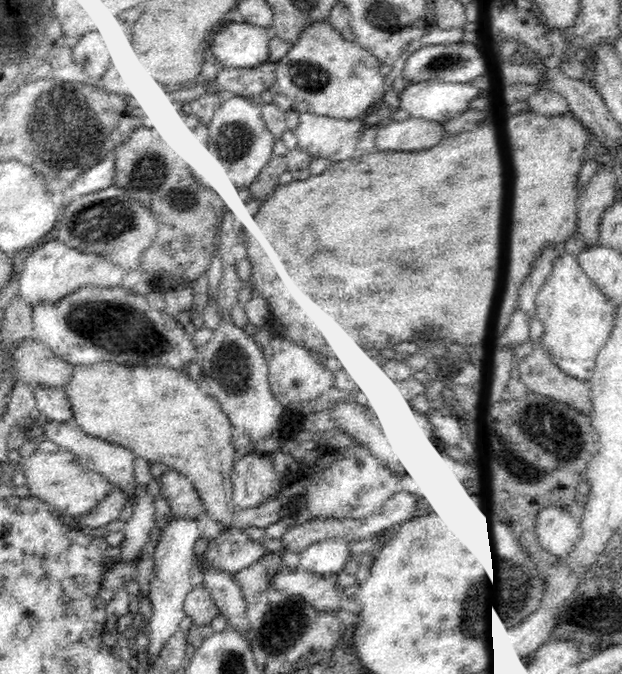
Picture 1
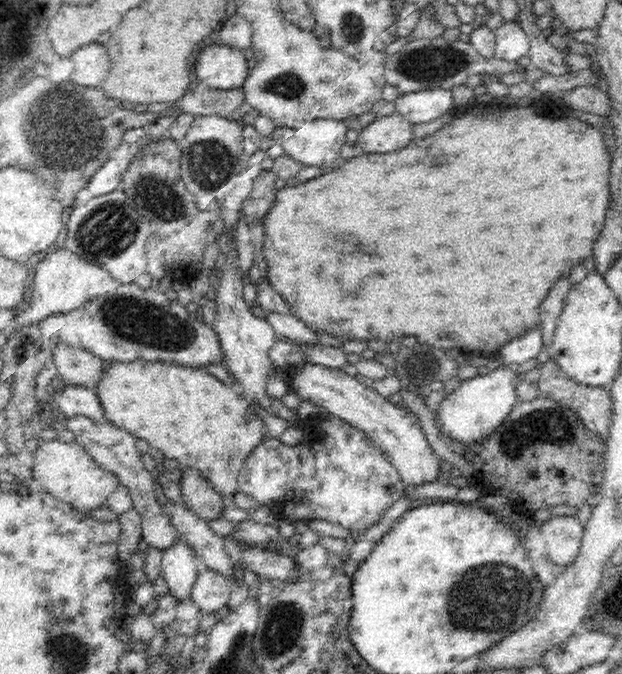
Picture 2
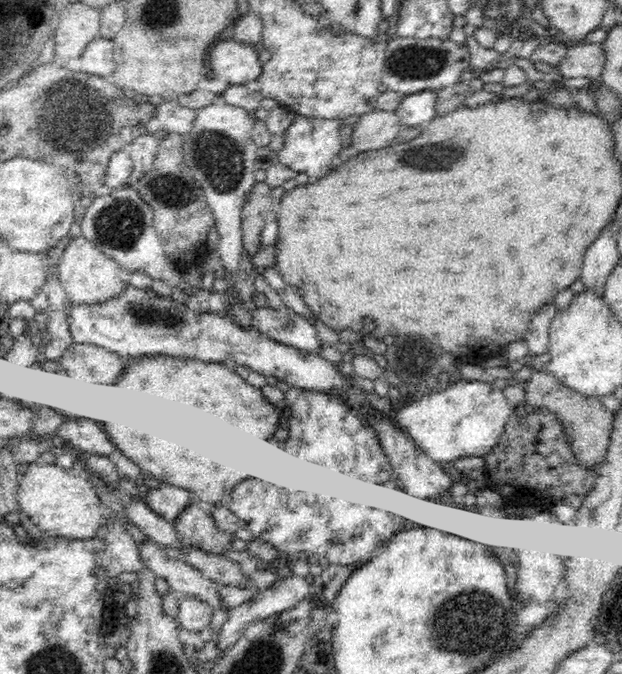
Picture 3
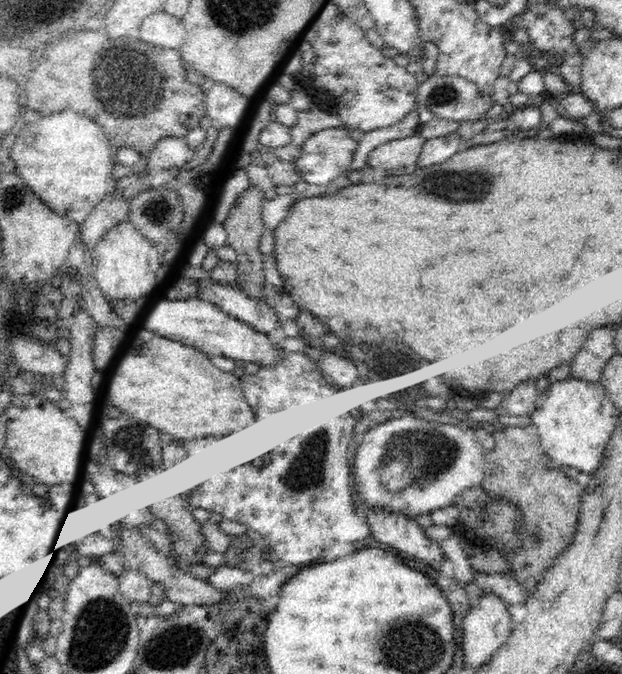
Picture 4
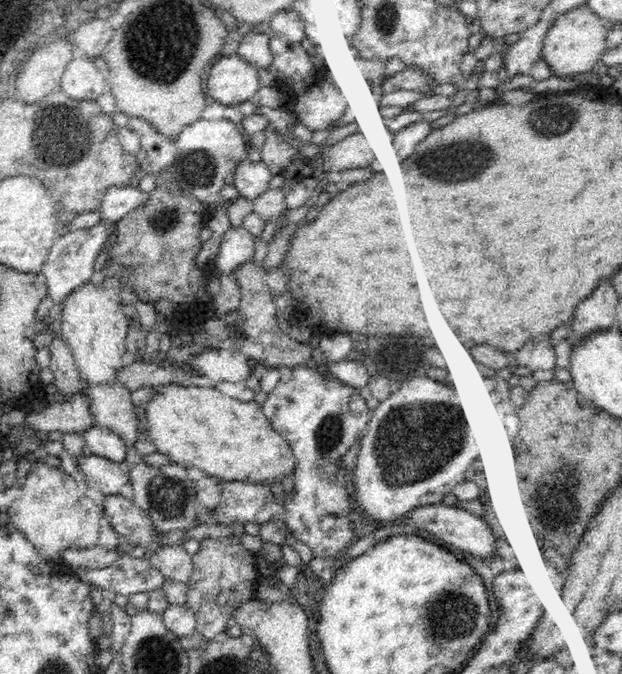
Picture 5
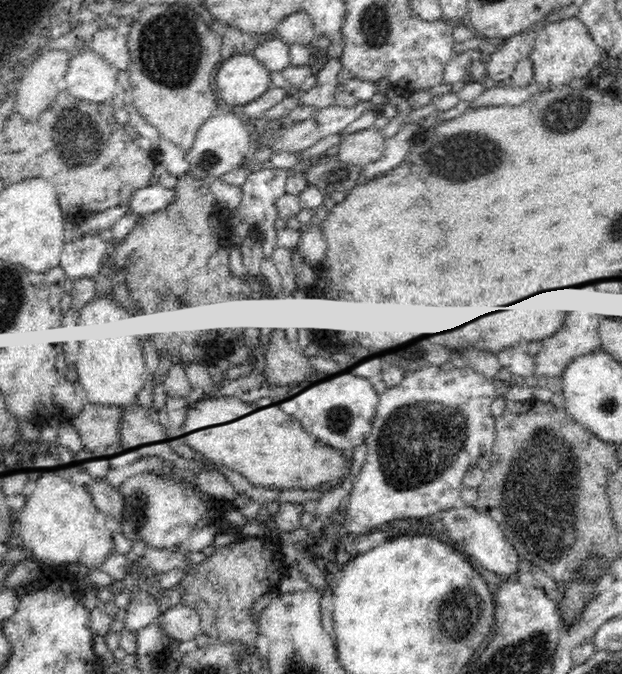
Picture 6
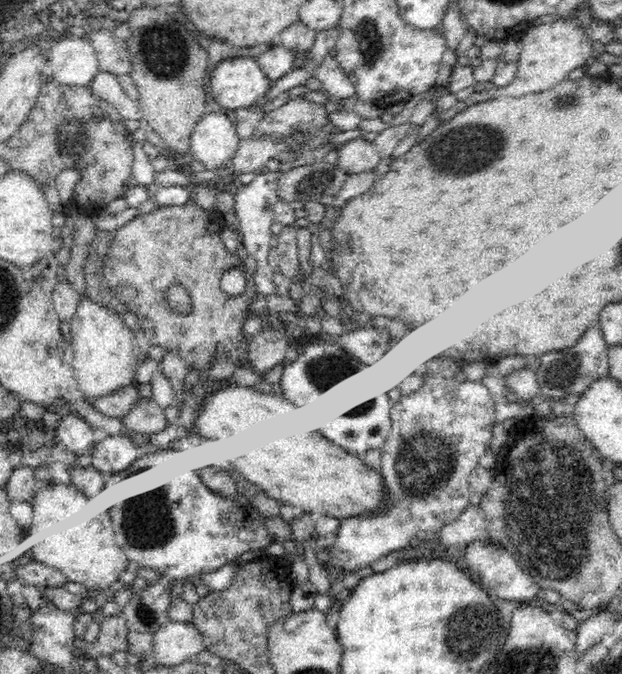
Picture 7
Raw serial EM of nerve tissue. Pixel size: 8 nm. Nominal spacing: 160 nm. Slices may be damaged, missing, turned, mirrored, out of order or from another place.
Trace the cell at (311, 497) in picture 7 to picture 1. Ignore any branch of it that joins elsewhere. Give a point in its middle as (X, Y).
(158, 413)

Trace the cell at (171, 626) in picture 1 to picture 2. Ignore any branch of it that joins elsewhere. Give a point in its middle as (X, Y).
(180, 566)

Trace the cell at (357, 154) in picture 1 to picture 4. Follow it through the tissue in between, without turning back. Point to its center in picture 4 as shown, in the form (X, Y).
(328, 155)

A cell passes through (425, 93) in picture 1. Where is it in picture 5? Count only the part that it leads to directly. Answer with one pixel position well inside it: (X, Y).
(406, 141)

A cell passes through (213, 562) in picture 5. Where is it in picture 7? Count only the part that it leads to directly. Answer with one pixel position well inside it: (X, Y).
(235, 624)

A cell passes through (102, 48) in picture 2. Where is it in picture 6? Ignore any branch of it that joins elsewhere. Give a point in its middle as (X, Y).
(89, 77)

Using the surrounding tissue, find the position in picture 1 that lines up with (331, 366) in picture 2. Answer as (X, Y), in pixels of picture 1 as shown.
(328, 378)

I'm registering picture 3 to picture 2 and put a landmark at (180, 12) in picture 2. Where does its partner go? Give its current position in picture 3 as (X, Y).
(188, 1)

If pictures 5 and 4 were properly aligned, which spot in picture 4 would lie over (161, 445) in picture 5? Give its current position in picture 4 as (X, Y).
(131, 394)

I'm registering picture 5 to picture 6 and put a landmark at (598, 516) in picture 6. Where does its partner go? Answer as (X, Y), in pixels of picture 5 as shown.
(611, 509)

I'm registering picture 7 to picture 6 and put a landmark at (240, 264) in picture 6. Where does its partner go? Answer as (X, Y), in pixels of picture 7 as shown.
(231, 256)

